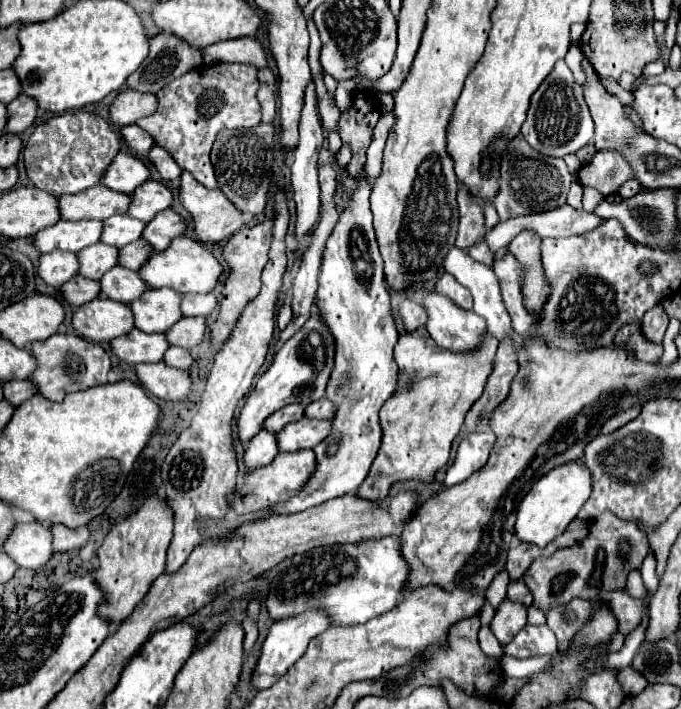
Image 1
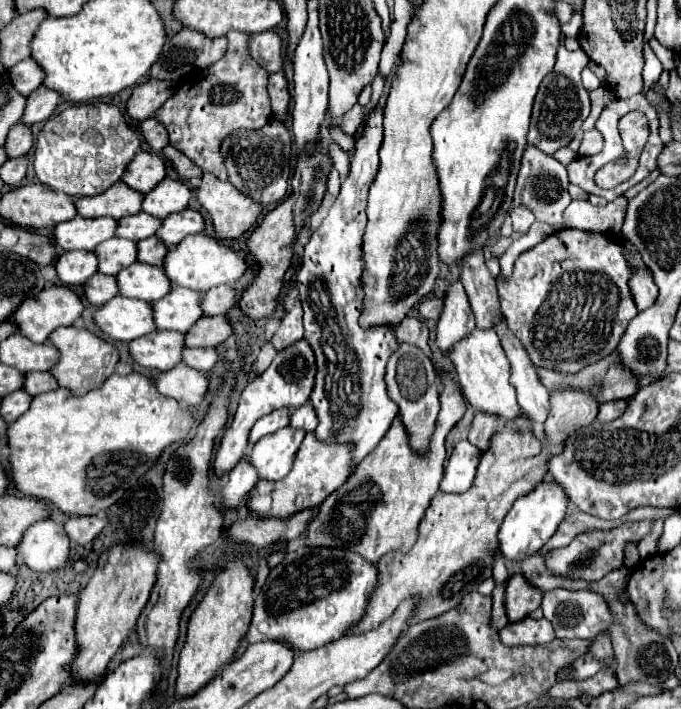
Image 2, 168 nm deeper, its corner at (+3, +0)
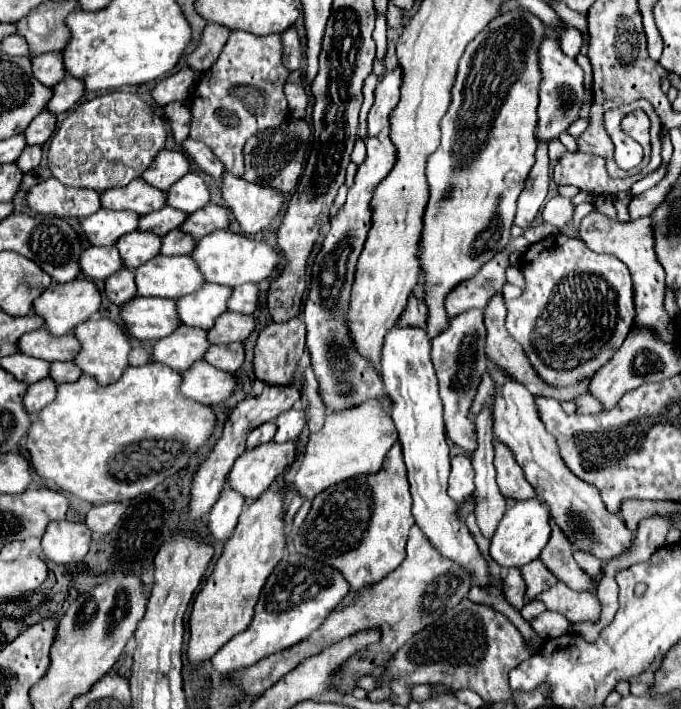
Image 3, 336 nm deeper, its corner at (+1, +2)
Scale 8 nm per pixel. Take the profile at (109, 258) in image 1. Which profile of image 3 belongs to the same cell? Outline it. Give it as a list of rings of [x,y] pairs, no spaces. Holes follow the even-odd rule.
[[[138,230],[122,236],[116,242],[116,248],[120,252],[124,268],[138,268],[146,260],[154,258],[160,252],[160,240],[162,238],[158,238],[154,234],[138,232]]]

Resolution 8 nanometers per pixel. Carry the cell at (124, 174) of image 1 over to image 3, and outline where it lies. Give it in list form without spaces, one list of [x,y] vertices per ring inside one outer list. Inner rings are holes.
[[[160,150],[152,164],[142,172],[142,180],[158,190],[168,190],[178,178],[182,178],[190,170],[190,162],[182,152],[176,150]]]

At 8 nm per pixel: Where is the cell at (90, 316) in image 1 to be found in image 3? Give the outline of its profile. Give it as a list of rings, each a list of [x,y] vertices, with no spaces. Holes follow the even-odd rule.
[[[134,296],[122,306],[120,318],[126,324],[128,334],[138,340],[160,340],[180,324],[174,300],[166,298]]]

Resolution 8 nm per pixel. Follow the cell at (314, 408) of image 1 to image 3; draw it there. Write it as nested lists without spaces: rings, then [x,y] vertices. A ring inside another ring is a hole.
[[[302,408],[286,410],[286,412],[282,412],[282,416],[278,416],[276,424],[278,424],[278,432],[276,432],[274,440],[278,440],[278,442],[296,440],[306,426],[306,412]]]

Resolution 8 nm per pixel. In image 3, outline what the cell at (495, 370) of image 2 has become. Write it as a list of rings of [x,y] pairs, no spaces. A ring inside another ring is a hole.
[[[488,364],[488,372],[494,380],[494,436],[512,450],[516,462],[524,470],[526,480],[532,484],[536,494],[550,506],[554,522],[562,528],[562,532],[566,532],[568,540],[576,550],[590,552],[604,562],[622,554],[632,544],[632,534],[622,522],[622,518],[618,514],[610,514],[600,498],[600,492],[594,486],[578,480],[566,468],[566,464],[562,464],[554,438],[544,430],[544,424],[538,416],[532,394],[522,384],[518,384],[518,380],[508,376],[498,364]]]

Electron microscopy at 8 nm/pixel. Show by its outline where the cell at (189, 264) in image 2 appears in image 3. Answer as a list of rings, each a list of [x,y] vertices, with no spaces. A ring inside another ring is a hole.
[[[216,230],[216,232],[200,238],[192,250],[192,258],[206,282],[208,280],[234,280],[236,282],[236,284],[214,282],[214,284],[224,284],[228,288],[234,288],[234,286],[246,284],[246,282],[256,284],[256,282],[268,278],[278,264],[278,252],[272,246],[268,246],[264,242],[248,240],[242,234],[232,234],[230,230]]]

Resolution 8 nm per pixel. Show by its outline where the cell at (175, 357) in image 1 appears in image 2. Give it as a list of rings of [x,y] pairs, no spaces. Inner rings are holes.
[[[186,348],[182,358],[188,366],[208,372],[218,362],[218,352],[216,352],[216,348]]]

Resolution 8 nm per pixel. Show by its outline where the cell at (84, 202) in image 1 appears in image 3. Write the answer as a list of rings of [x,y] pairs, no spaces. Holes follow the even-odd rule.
[[[134,178],[128,186],[102,192],[100,204],[106,210],[132,210],[142,216],[166,206],[166,194],[142,178]]]

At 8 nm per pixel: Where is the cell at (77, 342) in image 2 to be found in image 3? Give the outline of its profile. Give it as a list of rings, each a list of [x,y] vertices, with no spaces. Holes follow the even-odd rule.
[[[98,318],[98,320],[86,320],[74,328],[76,340],[82,344],[80,352],[74,358],[74,364],[88,376],[92,376],[98,384],[110,384],[118,380],[128,366],[128,352],[130,352],[130,342],[128,336],[122,332],[122,328],[108,320],[108,318]]]

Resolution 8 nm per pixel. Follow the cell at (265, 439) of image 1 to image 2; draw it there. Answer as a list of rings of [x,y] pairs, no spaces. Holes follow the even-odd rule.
[[[242,458],[242,462],[238,462],[228,474],[228,484],[222,490],[222,506],[226,510],[238,510],[256,482],[256,470],[246,462],[246,458]]]

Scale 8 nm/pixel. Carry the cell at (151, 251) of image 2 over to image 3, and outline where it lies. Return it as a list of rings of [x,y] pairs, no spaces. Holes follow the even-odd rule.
[[[170,230],[166,236],[162,236],[162,248],[160,254],[164,256],[184,256],[194,250],[194,238],[186,236],[180,230]]]

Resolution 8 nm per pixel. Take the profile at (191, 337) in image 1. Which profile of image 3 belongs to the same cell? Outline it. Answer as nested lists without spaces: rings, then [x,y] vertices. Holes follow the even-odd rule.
[[[226,312],[224,316],[218,316],[218,322],[208,330],[208,342],[210,344],[230,344],[230,342],[242,342],[250,336],[254,330],[252,316]]]

